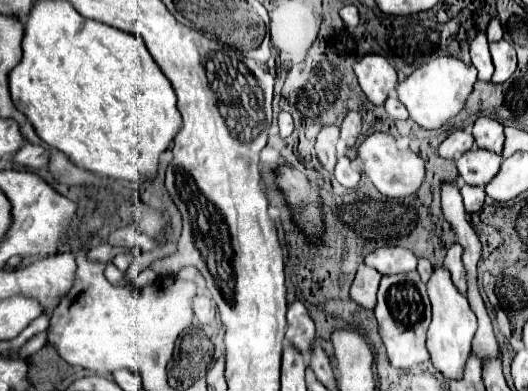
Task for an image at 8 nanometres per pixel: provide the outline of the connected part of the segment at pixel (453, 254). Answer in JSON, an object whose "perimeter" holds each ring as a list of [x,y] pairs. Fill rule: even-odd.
{"perimeter":[[[453,243],[449,247],[447,257],[445,257],[445,267],[451,271],[451,277],[453,277],[453,283],[457,285],[457,289],[461,293],[467,293],[469,283],[467,283],[467,271],[463,265],[463,247],[459,243]]]}

